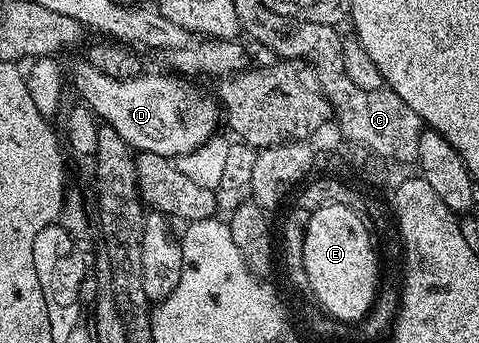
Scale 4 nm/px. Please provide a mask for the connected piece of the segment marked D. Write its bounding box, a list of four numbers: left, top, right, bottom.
[69,57,221,161]

